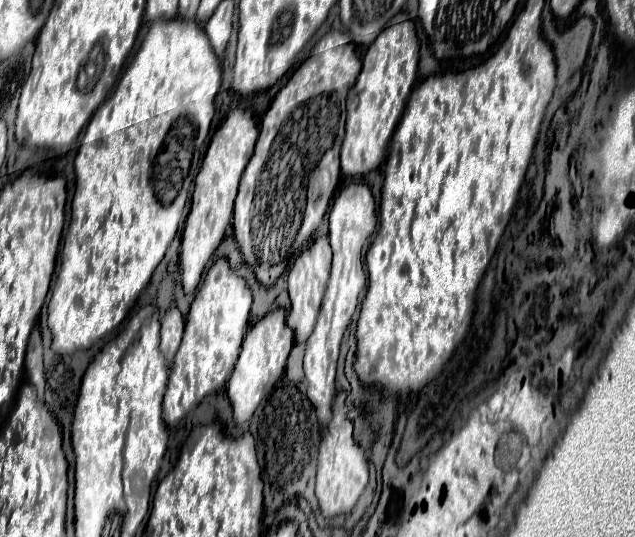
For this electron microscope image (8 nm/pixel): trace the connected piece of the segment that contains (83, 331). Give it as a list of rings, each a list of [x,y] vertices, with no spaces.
[[[156,21],[144,37],[136,57],[110,95],[90,119],[78,149],[76,193],[72,221],[62,247],[62,265],[48,305],[52,349],[60,355],[90,349],[98,339],[116,329],[154,269],[170,247],[190,187],[200,169],[200,153],[214,117],[214,97],[220,89],[220,63],[210,51],[206,33],[194,21]]]

